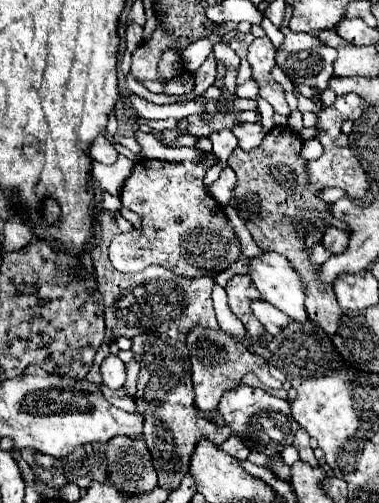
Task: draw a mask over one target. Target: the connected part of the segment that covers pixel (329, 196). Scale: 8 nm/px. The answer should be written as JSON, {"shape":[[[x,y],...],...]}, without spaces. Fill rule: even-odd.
{"shape":[[[327,187],[319,192],[319,196],[326,203],[332,204],[342,197],[345,197],[346,193],[342,189]]]}

